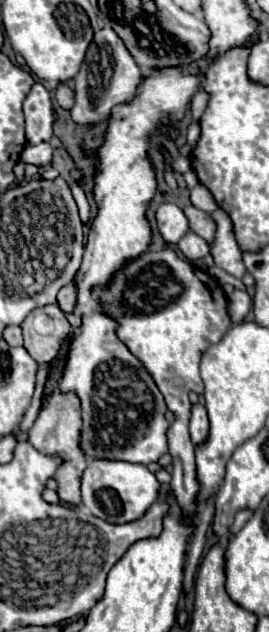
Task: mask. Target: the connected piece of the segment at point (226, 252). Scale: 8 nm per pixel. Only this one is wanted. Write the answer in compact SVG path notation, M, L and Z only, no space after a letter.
M216 209L212 213L212 217L214 217L216 225L218 225L216 241L210 247L212 257L214 257L214 265L218 265L220 269L228 271L230 275L242 279L242 275L246 273L246 267L242 263L242 251L240 251L240 247L236 243L234 231L232 231L232 221L222 209Z

